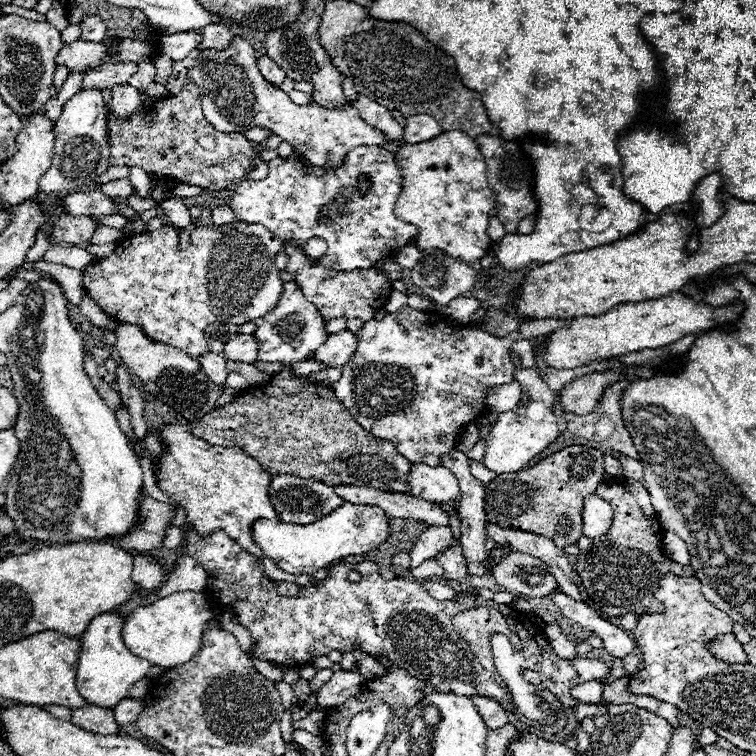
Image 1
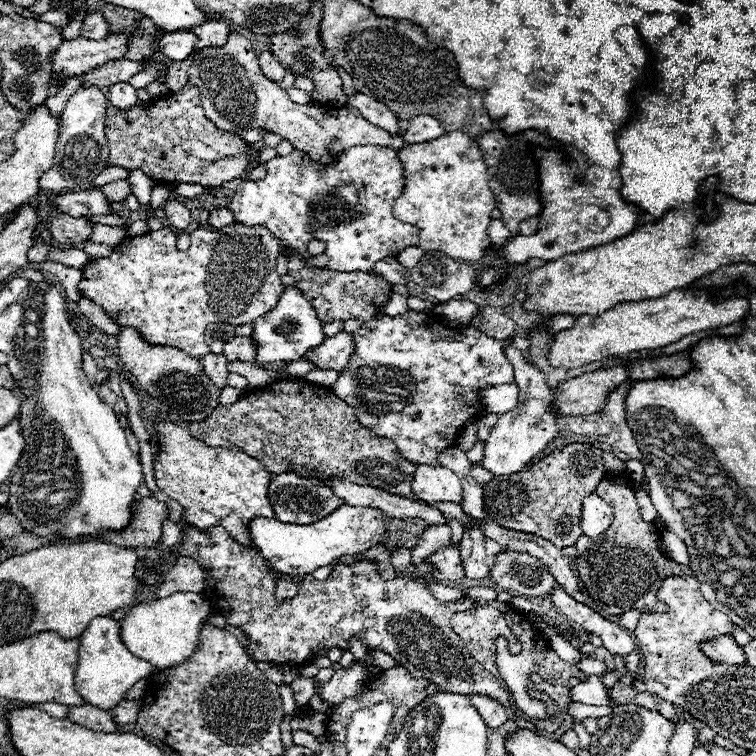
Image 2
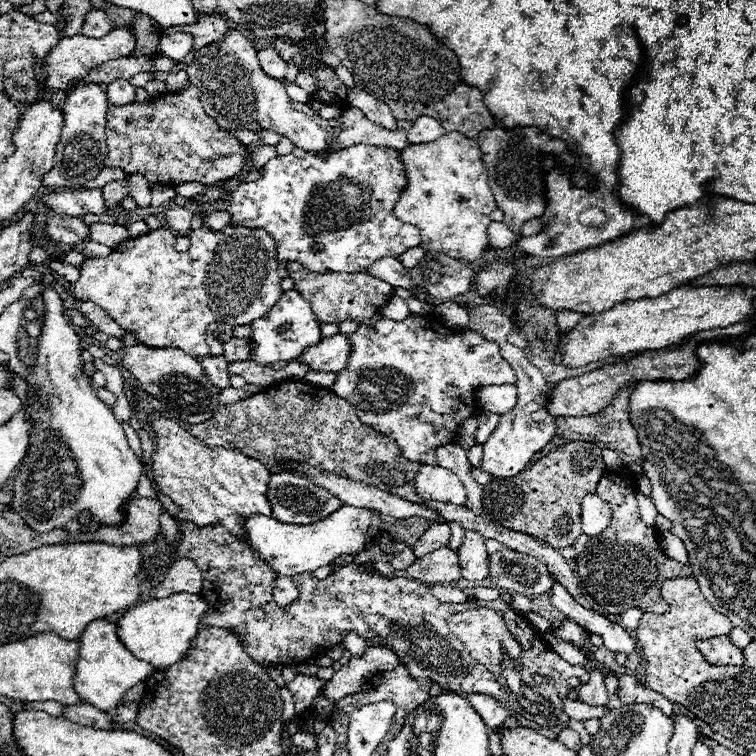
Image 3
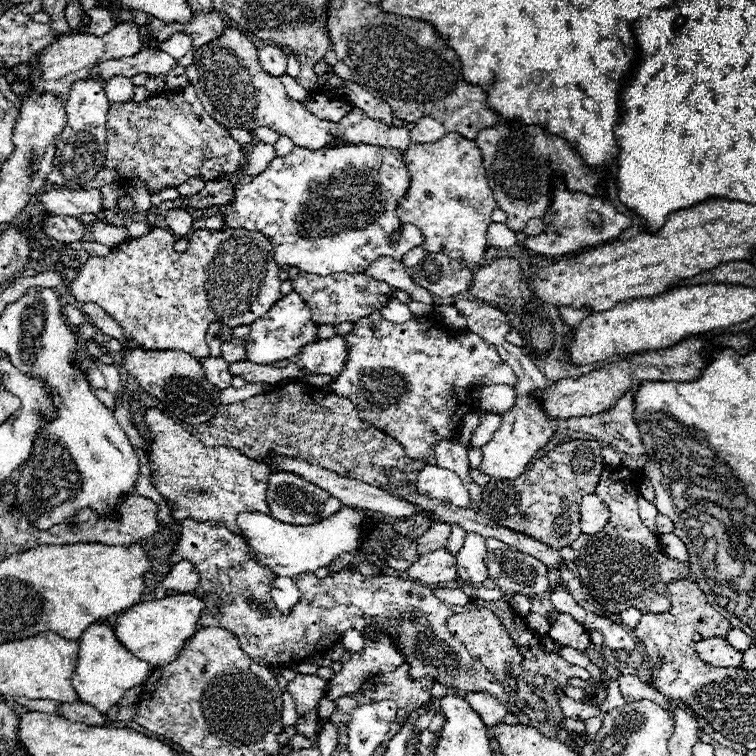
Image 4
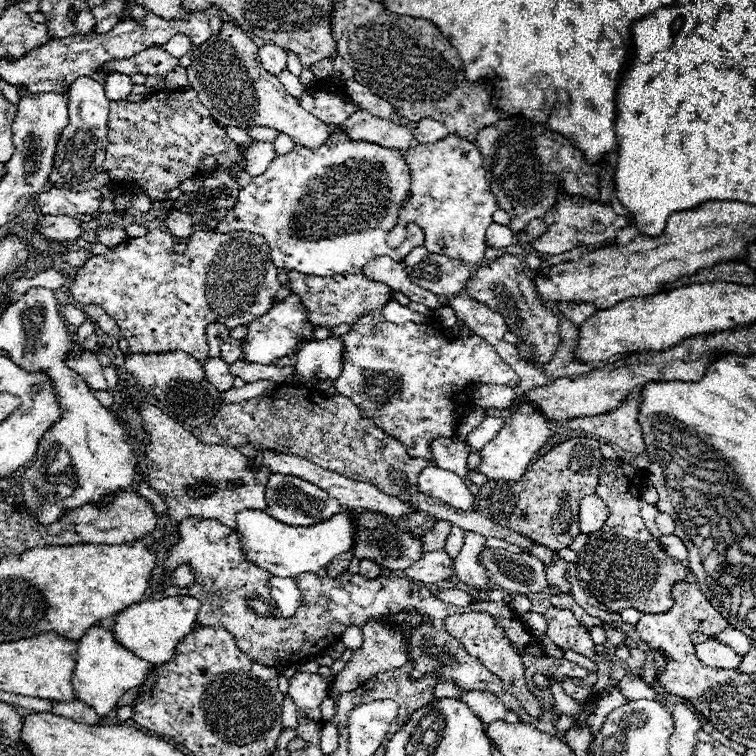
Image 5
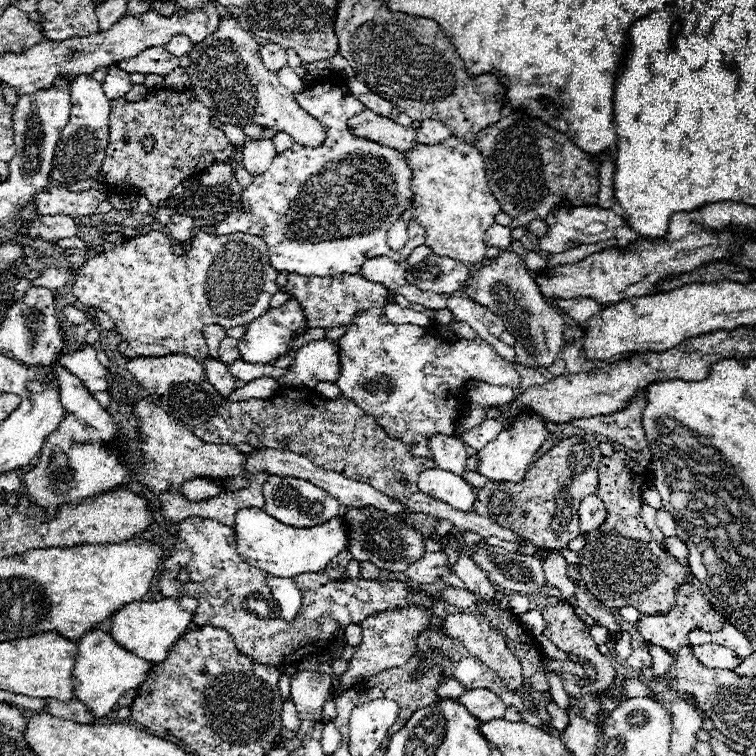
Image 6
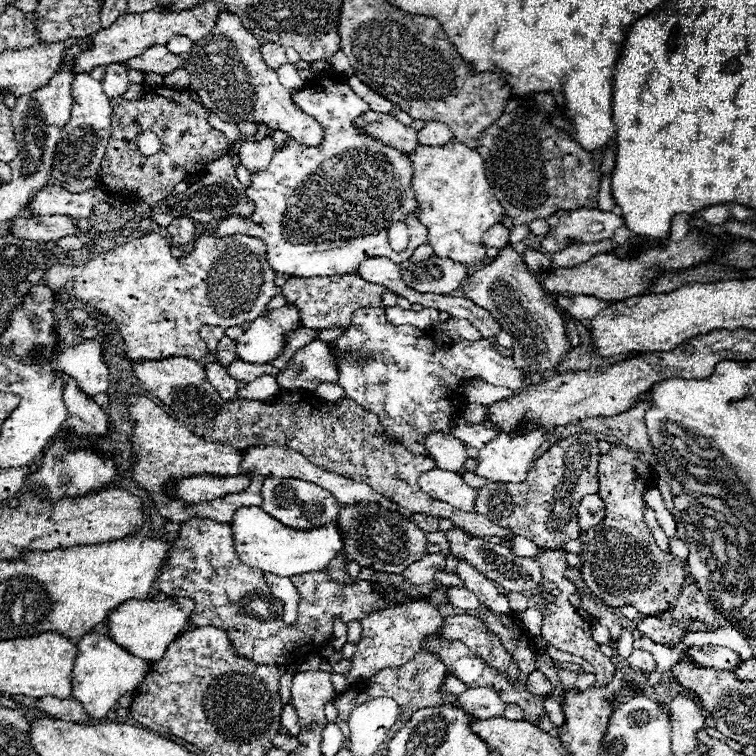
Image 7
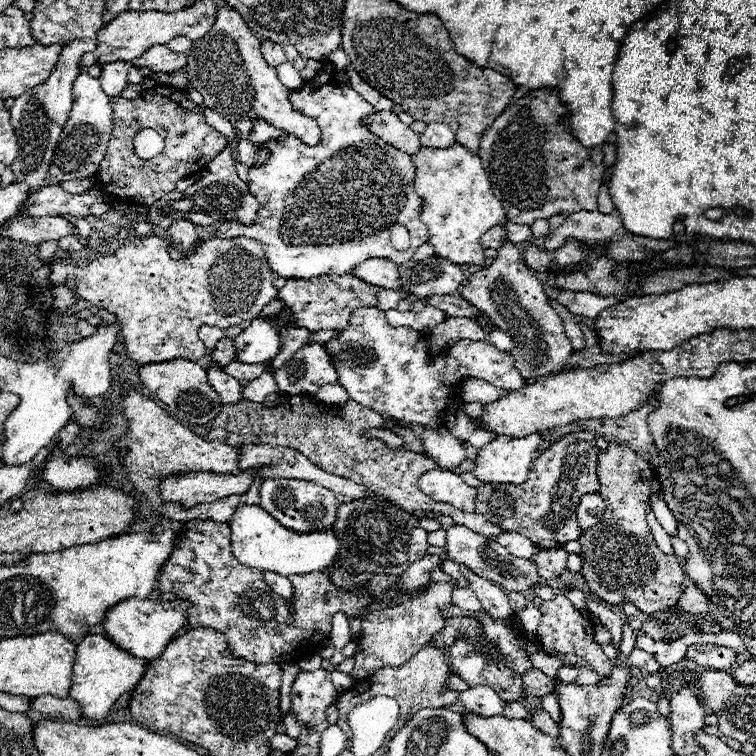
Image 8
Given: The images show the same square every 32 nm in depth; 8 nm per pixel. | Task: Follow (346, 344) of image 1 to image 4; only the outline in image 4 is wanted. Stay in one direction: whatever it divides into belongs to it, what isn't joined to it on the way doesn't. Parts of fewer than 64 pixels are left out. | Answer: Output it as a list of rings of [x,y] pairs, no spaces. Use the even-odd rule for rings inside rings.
[[[332,336],[318,340],[318,344],[308,344],[296,362],[304,366],[308,374],[330,374],[336,378],[346,364],[346,356],[348,346],[344,336]]]

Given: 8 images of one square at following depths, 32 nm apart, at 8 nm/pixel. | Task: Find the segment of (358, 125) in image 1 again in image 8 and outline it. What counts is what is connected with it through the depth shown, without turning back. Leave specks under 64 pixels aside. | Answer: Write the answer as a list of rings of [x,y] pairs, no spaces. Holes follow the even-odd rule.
[[[228,6],[218,10],[214,28],[196,40],[188,52],[186,72],[190,84],[204,98],[204,106],[218,112],[224,120],[266,120],[274,128],[294,134],[304,144],[312,146],[320,140],[320,128],[314,118],[296,112],[290,104],[290,90],[280,84],[274,68],[266,64],[260,52],[260,40],[244,24],[242,16]],[[372,112],[364,118],[364,124],[374,136],[380,136],[386,144],[392,144],[406,154],[414,154],[420,148],[418,134],[400,122],[394,112]]]

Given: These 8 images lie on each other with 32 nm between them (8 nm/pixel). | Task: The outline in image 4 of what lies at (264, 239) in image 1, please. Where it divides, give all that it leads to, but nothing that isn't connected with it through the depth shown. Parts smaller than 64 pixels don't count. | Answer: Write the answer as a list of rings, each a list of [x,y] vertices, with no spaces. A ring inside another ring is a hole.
[[[152,228],[146,236],[124,240],[122,244],[118,244],[116,248],[112,248],[112,252],[108,256],[104,256],[104,258],[100,258],[100,256],[88,258],[80,266],[78,278],[72,282],[70,290],[72,290],[72,296],[78,302],[82,302],[82,304],[84,302],[94,302],[100,308],[104,308],[120,324],[120,328],[124,330],[124,334],[132,340],[132,348],[142,346],[142,348],[148,348],[148,350],[184,350],[186,354],[202,360],[202,358],[206,358],[210,354],[208,352],[208,346],[204,342],[204,334],[206,334],[208,324],[222,322],[222,324],[226,324],[230,328],[252,324],[254,320],[262,318],[280,300],[280,284],[282,284],[280,278],[278,278],[278,270],[280,268],[278,268],[278,264],[272,258],[274,246],[272,246],[272,242],[262,232],[250,232],[250,230],[244,230],[244,228],[230,228],[230,230],[222,230],[222,232],[214,232],[214,230],[208,230],[208,228],[204,228],[204,230],[192,230],[190,232],[190,248],[186,252],[176,252],[174,250],[174,242],[176,242],[176,236],[168,228]]]

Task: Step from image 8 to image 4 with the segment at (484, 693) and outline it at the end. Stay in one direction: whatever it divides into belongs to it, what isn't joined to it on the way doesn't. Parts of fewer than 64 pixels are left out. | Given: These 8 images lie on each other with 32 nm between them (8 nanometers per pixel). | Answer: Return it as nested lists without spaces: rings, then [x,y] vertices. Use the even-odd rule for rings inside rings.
[[[470,692],[466,696],[466,700],[470,702],[470,706],[474,708],[474,712],[478,712],[482,716],[482,722],[486,726],[494,726],[504,722],[504,716],[508,714],[506,706],[500,704],[494,696],[484,694],[484,692]]]

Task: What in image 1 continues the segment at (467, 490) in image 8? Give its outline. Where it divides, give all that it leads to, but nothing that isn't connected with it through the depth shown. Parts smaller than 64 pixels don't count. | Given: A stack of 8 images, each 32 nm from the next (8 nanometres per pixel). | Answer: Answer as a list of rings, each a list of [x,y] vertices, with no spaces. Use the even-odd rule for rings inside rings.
[[[414,464],[408,486],[414,496],[422,496],[430,502],[448,502],[460,498],[458,480],[444,466],[432,468],[428,464]]]

